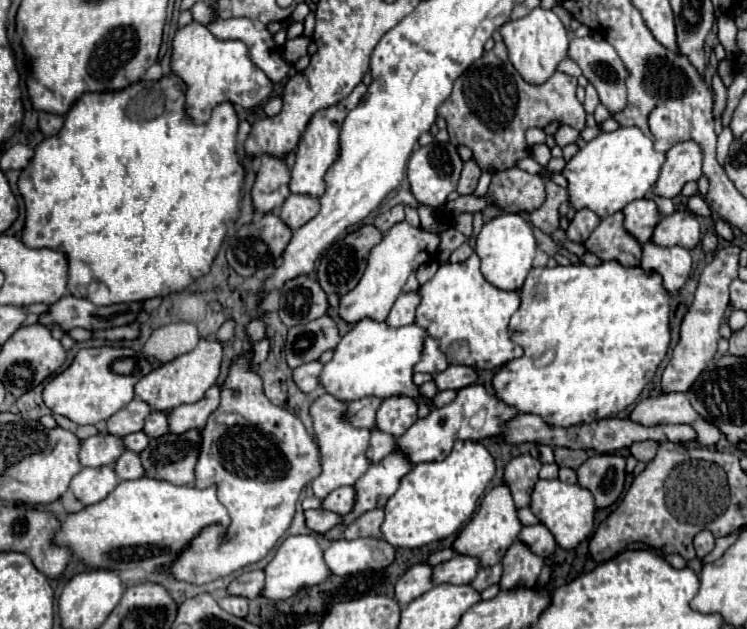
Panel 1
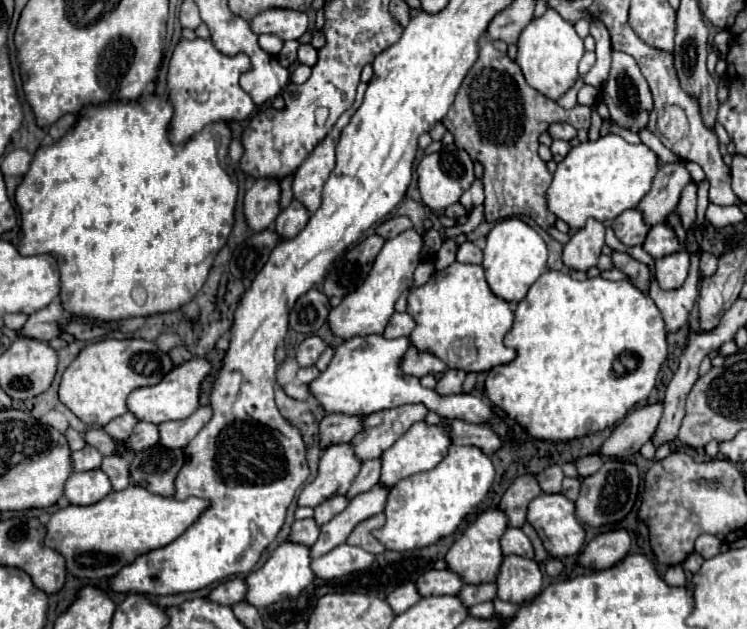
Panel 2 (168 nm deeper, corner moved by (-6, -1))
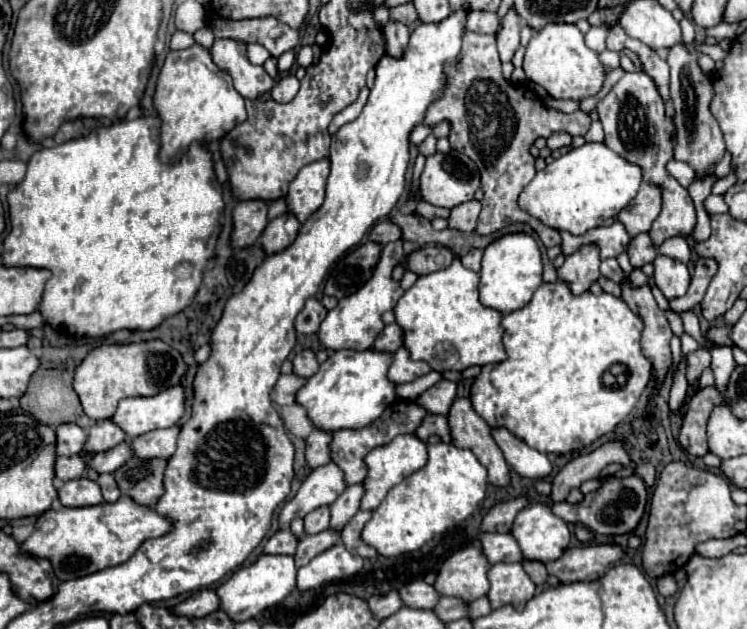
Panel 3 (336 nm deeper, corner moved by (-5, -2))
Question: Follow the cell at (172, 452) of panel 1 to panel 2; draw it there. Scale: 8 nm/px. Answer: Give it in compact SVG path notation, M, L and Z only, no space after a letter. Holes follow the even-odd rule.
M153 445L133 455L131 479L137 485L145 485L153 493L171 497L175 493L175 477L183 465L183 449L167 449L163 445Z

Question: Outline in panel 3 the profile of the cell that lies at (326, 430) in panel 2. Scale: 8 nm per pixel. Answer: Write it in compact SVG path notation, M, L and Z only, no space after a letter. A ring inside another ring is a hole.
M314 428L312 434L306 438L306 462L312 470L330 462L328 446L330 446L330 434Z

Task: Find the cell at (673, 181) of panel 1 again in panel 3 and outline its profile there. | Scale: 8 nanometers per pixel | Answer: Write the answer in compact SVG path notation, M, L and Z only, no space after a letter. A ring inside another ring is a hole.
M642 182L638 194L634 200L628 202L628 206L618 214L618 220L626 226L626 232L630 238L636 234L648 232L656 216L662 208L662 190L658 186Z

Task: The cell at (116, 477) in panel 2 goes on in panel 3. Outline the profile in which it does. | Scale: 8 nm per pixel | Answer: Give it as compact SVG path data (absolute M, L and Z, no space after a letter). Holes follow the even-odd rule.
M100 474L96 482L98 482L100 490L102 490L104 502L116 502L120 498L120 490L118 490L118 484L116 484L112 474Z

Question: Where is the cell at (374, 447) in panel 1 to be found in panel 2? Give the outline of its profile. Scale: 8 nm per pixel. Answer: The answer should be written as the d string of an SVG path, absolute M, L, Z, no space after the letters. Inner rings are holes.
M381 457L363 461L363 467L361 467L359 475L355 477L351 489L347 491L347 497L355 497L363 491L369 491L373 485L379 483L379 477L381 477Z

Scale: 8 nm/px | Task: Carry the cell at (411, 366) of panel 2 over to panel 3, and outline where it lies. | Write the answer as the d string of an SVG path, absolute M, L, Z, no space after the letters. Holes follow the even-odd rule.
M400 348L400 350L394 352L392 366L390 366L390 370L388 370L386 376L394 384L404 384L404 382L412 382L418 376L424 376L428 372L430 372L430 366L426 362L414 362L414 360L410 360L406 348Z

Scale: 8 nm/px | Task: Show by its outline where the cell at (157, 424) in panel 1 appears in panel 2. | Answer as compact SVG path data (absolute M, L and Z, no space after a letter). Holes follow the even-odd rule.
M139 421L131 433L131 437L125 441L127 447L131 447L133 451L143 451L151 445L155 445L159 441L159 427L155 423L147 423L147 421Z

